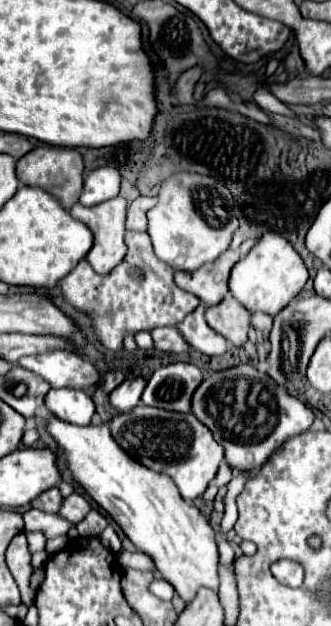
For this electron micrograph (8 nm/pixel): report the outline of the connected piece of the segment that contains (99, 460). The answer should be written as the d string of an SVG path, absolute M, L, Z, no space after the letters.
M58 418L48 420L48 432L62 448L64 458L86 492L114 518L130 542L154 560L156 570L168 580L178 596L190 604L200 588L218 592L218 548L216 532L208 518L180 494L172 478L148 470L132 460L112 440L108 424L102 426L72 426Z

